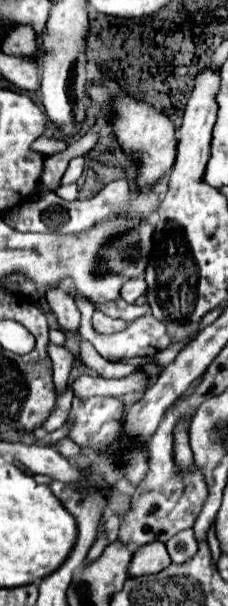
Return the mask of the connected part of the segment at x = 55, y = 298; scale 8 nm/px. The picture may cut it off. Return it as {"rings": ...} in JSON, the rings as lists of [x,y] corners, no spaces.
{"rings":[[[51,286],[51,288],[45,288],[45,300],[49,302],[51,310],[55,312],[59,326],[65,332],[77,332],[81,314],[73,302],[73,296],[67,290],[63,290],[61,286]]]}

